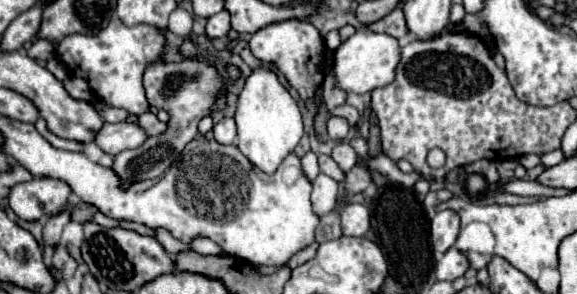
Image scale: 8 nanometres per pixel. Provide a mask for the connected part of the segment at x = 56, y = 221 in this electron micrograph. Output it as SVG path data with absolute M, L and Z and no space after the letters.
M62 212L62 214L46 218L46 222L44 222L44 244L50 246L50 248L58 246L60 244L62 228L68 222L70 222L70 212Z

